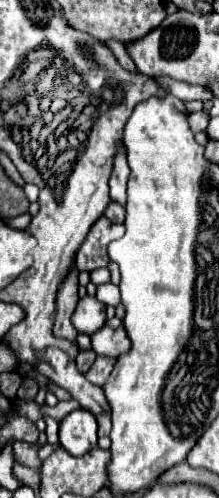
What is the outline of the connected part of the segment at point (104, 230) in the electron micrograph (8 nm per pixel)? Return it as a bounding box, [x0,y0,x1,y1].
[76,218,124,272]

